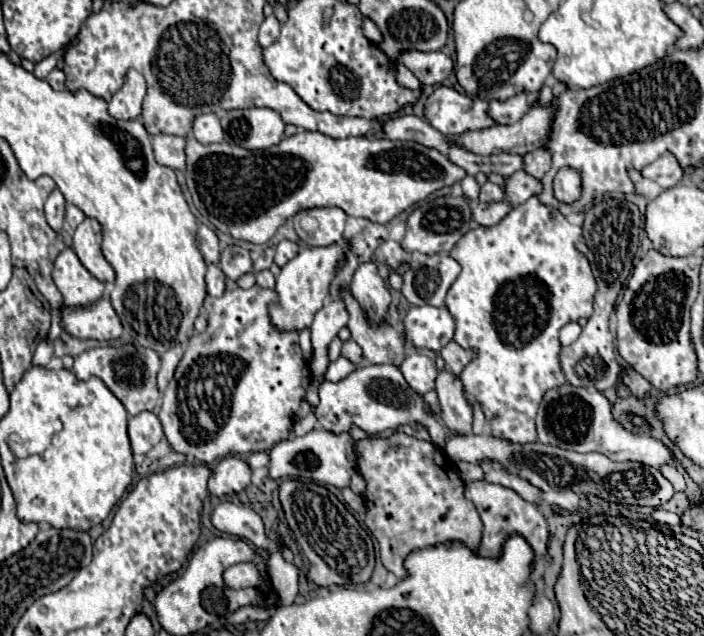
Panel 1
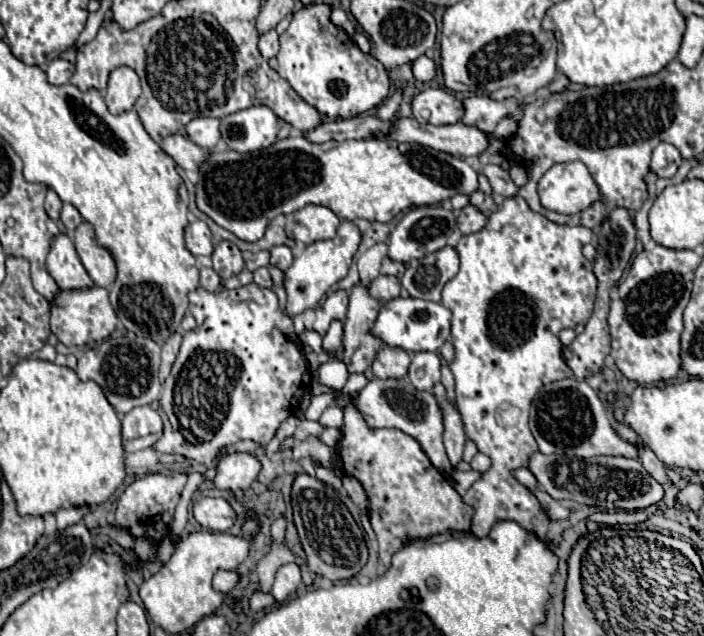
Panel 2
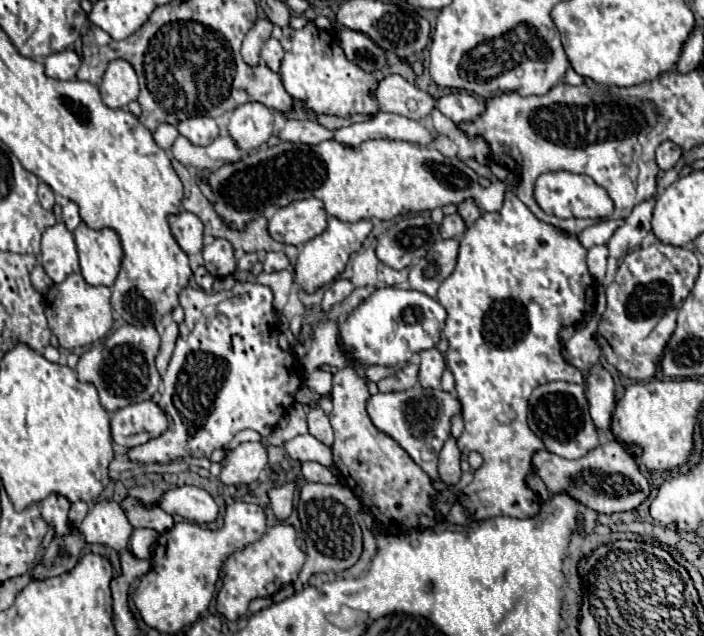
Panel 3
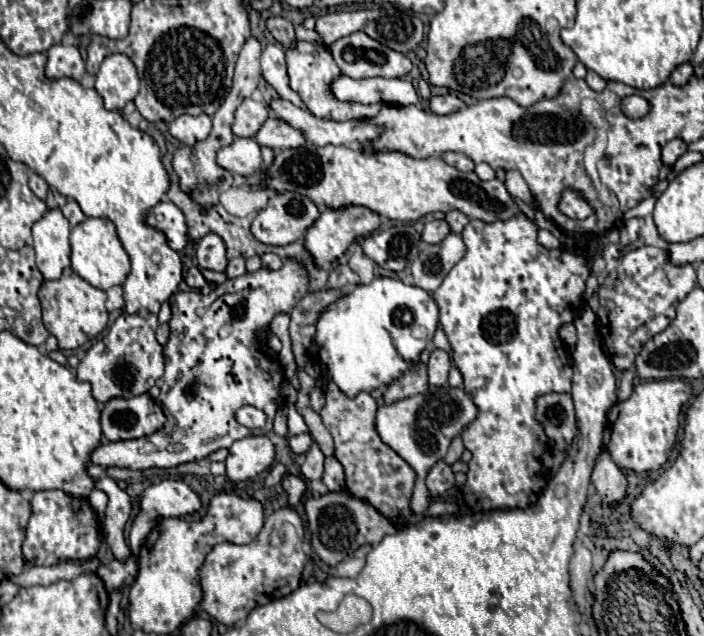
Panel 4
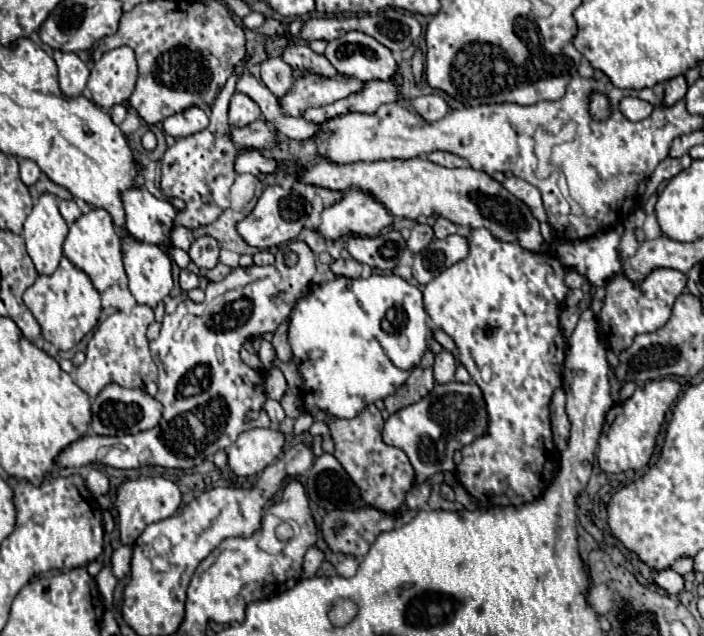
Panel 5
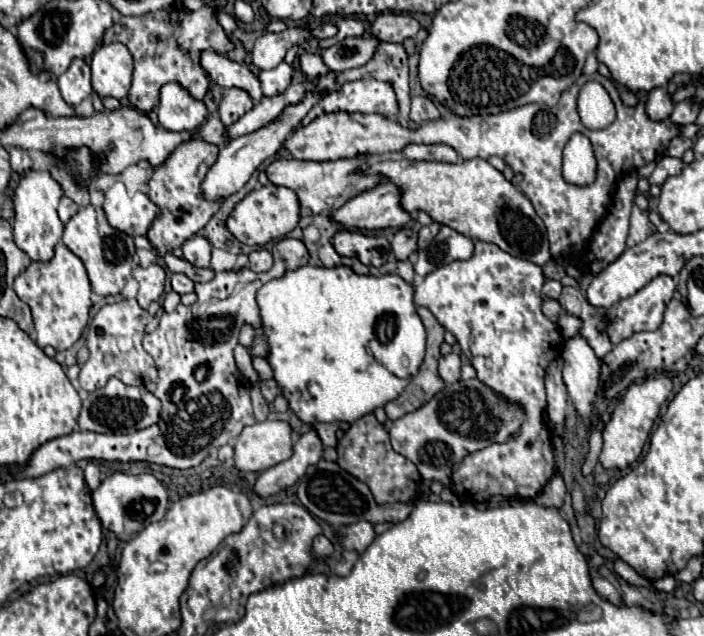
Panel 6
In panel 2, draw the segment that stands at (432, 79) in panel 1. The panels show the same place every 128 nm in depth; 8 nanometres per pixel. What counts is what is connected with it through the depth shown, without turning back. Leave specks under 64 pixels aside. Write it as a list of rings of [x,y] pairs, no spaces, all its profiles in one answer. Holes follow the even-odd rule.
[[[420,56],[416,62],[412,62],[412,72],[418,82],[430,82],[436,76],[436,62],[428,56]]]

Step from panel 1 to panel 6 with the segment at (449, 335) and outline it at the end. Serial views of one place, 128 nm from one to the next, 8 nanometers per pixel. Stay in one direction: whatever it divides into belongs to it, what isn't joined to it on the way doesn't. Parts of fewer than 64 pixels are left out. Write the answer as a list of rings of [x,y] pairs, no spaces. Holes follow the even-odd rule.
[[[302,266],[264,284],[256,300],[260,306],[262,330],[270,344],[268,362],[274,368],[274,378],[290,402],[290,410],[306,424],[354,422],[374,412],[374,408],[396,400],[410,382],[408,378],[414,376],[422,364],[426,332],[414,306],[414,288],[400,276],[358,276],[348,266]]]

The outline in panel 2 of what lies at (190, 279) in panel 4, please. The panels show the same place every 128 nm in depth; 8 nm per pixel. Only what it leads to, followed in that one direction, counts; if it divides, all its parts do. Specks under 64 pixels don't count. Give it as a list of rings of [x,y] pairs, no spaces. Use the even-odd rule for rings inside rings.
[[[202,268],[200,270],[200,286],[206,288],[208,292],[216,292],[222,286],[222,278],[212,268]]]

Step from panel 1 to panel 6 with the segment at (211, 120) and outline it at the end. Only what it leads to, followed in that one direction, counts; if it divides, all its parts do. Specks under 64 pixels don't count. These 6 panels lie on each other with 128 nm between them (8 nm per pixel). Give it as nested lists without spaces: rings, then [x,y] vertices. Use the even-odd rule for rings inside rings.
[[[170,82],[160,90],[160,104],[156,114],[162,128],[170,132],[192,132],[206,120],[208,110],[204,102],[194,100],[182,86]]]

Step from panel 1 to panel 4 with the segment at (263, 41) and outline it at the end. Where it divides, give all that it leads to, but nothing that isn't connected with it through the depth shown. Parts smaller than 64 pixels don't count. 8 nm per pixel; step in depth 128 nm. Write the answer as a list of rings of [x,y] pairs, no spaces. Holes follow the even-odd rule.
[[[276,42],[276,44],[268,44],[266,48],[264,48],[264,52],[262,52],[262,58],[260,58],[260,64],[262,64],[262,76],[266,78],[266,82],[268,84],[272,84],[276,90],[278,90],[278,94],[284,98],[284,100],[290,100],[292,104],[296,104],[298,108],[304,108],[304,110],[308,110],[306,106],[304,106],[304,102],[300,100],[300,96],[296,94],[296,92],[292,92],[290,90],[290,86],[288,86],[288,76],[286,76],[286,60],[284,60],[284,48]]]

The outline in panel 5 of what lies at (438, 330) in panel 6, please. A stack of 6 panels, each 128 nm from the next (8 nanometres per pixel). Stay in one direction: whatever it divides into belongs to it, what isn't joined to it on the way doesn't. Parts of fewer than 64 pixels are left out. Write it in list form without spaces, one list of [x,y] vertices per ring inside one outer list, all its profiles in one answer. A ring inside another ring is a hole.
[[[426,352],[422,356],[422,362],[416,368],[410,370],[410,376],[404,382],[404,386],[400,386],[396,394],[384,398],[384,404],[386,404],[388,414],[394,414],[400,408],[418,402],[420,398],[424,398],[434,388],[432,362],[434,362],[434,354],[432,352]]]

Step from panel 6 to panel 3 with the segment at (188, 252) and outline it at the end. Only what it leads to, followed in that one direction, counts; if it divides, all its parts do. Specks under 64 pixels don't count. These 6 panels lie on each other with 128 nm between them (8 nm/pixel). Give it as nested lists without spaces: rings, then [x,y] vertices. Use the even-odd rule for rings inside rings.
[[[214,240],[210,246],[204,246],[204,266],[212,276],[230,276],[236,272],[234,248],[228,240]]]

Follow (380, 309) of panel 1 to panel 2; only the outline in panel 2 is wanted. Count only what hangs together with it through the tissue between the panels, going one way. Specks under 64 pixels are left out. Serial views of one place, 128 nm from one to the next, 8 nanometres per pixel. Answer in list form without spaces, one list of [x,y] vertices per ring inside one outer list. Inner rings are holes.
[[[356,284],[350,292],[350,306],[344,320],[344,362],[348,372],[364,372],[370,368],[382,340],[372,336],[372,324],[380,312],[380,300],[376,300],[368,286]]]

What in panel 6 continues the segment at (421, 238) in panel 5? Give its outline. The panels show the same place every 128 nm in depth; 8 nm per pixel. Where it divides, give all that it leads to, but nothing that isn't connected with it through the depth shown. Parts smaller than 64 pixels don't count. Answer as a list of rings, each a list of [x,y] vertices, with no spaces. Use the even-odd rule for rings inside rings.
[[[412,228],[398,230],[394,236],[394,242],[392,242],[392,250],[398,256],[398,260],[408,260],[408,256],[412,252],[416,252],[416,242],[418,242],[416,230],[412,230]]]

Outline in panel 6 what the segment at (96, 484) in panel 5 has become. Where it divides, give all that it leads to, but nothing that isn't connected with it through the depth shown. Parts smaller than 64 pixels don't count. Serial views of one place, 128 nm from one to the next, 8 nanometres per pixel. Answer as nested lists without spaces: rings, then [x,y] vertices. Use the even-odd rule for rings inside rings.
[[[88,464],[84,468],[84,478],[86,478],[86,484],[90,486],[90,490],[96,490],[96,484],[100,484],[100,470],[96,464]]]

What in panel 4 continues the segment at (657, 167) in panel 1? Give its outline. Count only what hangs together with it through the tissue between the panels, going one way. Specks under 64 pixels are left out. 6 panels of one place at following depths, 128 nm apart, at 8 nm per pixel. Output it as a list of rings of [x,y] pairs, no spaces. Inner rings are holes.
[[[670,140],[662,148],[662,162],[664,162],[664,166],[672,166],[682,154],[686,154],[686,144],[682,140]]]

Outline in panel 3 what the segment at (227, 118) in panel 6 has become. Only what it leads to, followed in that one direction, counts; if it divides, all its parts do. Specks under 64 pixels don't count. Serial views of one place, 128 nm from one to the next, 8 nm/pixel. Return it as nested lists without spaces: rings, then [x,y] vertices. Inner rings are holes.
[[[246,102],[234,108],[228,120],[228,134],[242,152],[252,152],[266,144],[272,136],[272,128],[274,116],[260,102]]]

